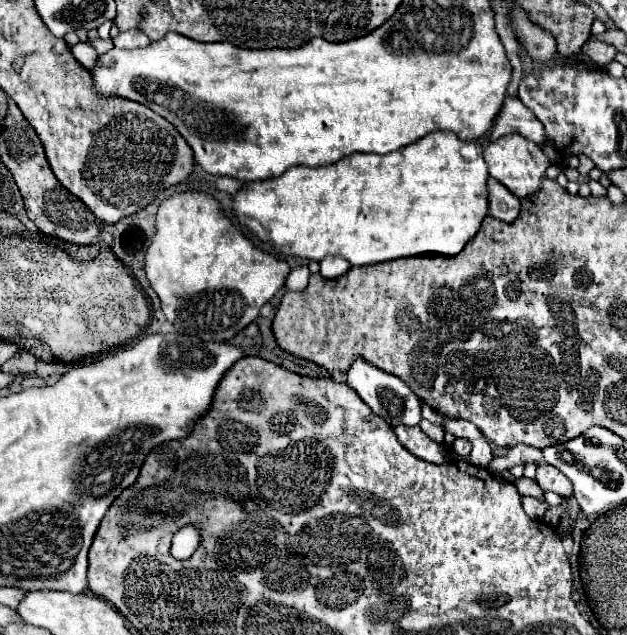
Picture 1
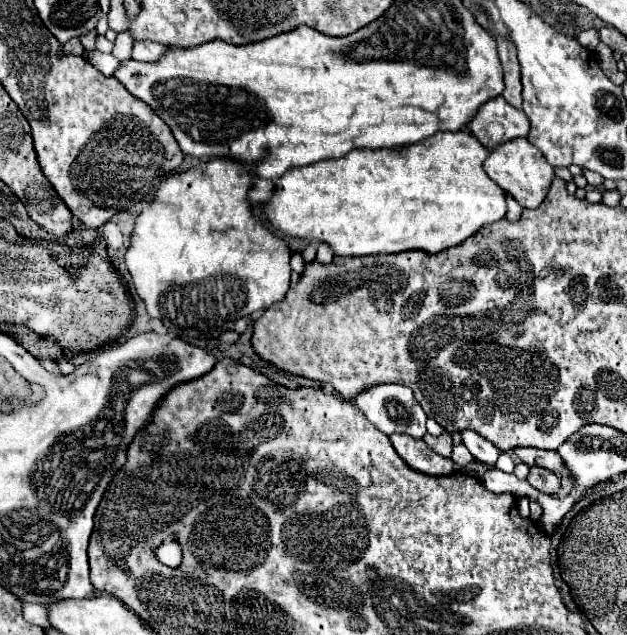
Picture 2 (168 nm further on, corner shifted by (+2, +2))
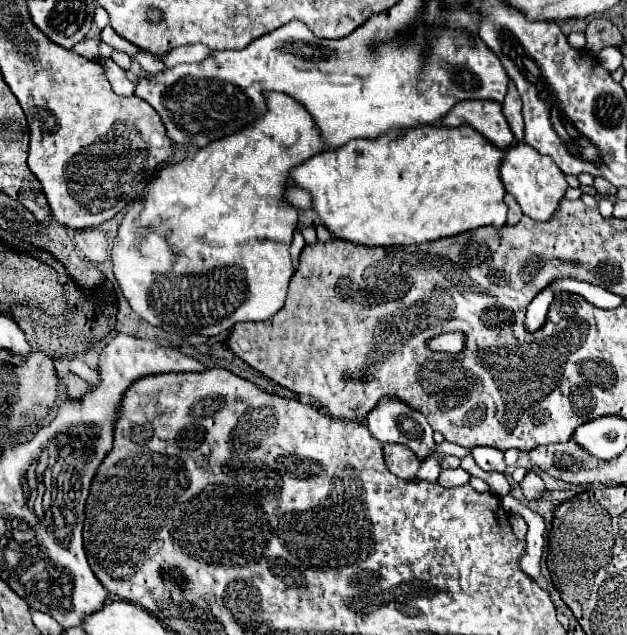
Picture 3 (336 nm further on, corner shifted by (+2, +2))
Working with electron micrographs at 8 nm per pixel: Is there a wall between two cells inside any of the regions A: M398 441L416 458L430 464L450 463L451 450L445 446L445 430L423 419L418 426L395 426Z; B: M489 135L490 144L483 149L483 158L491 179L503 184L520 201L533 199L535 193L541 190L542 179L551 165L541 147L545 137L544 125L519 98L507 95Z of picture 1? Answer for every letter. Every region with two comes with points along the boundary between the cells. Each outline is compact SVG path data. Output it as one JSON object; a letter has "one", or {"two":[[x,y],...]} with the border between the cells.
{"A":{"two":[[419,425],[430,438],[444,446]]},"B":{"two":[[490,143],[507,133],[519,133],[540,145]]}}

